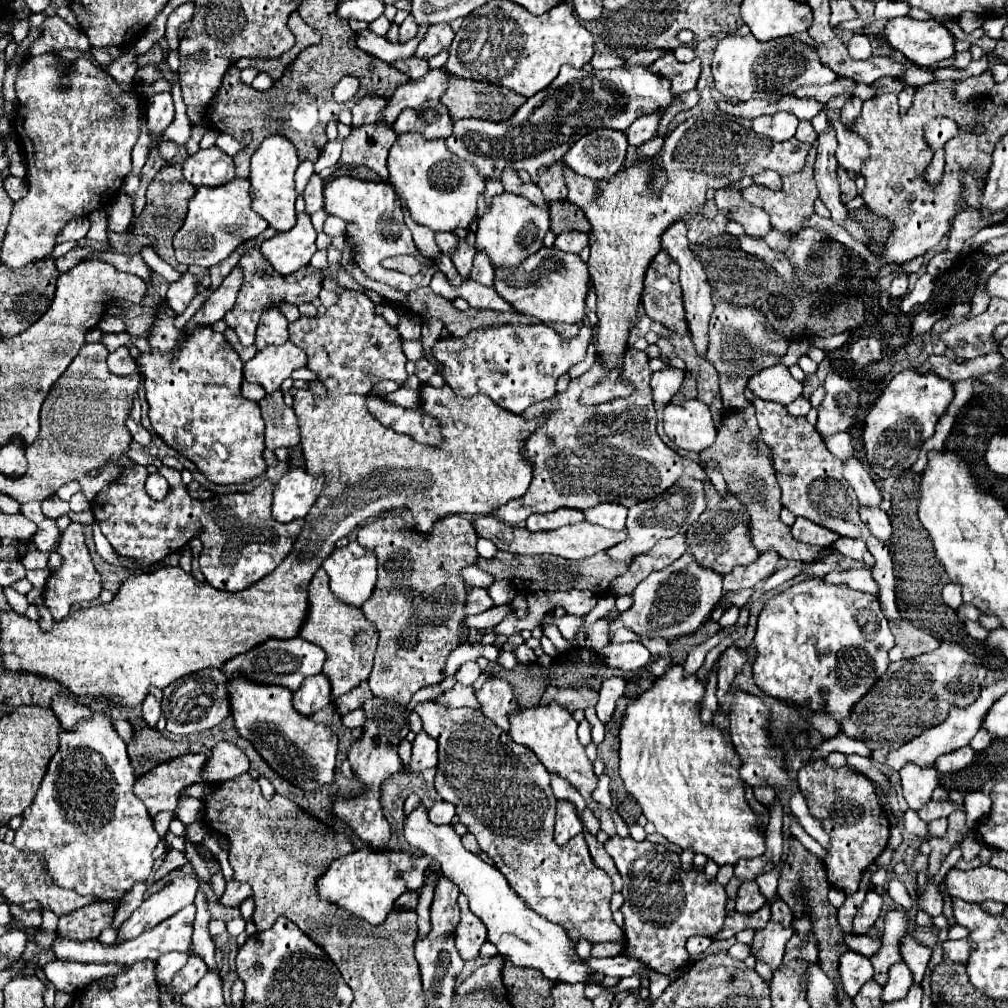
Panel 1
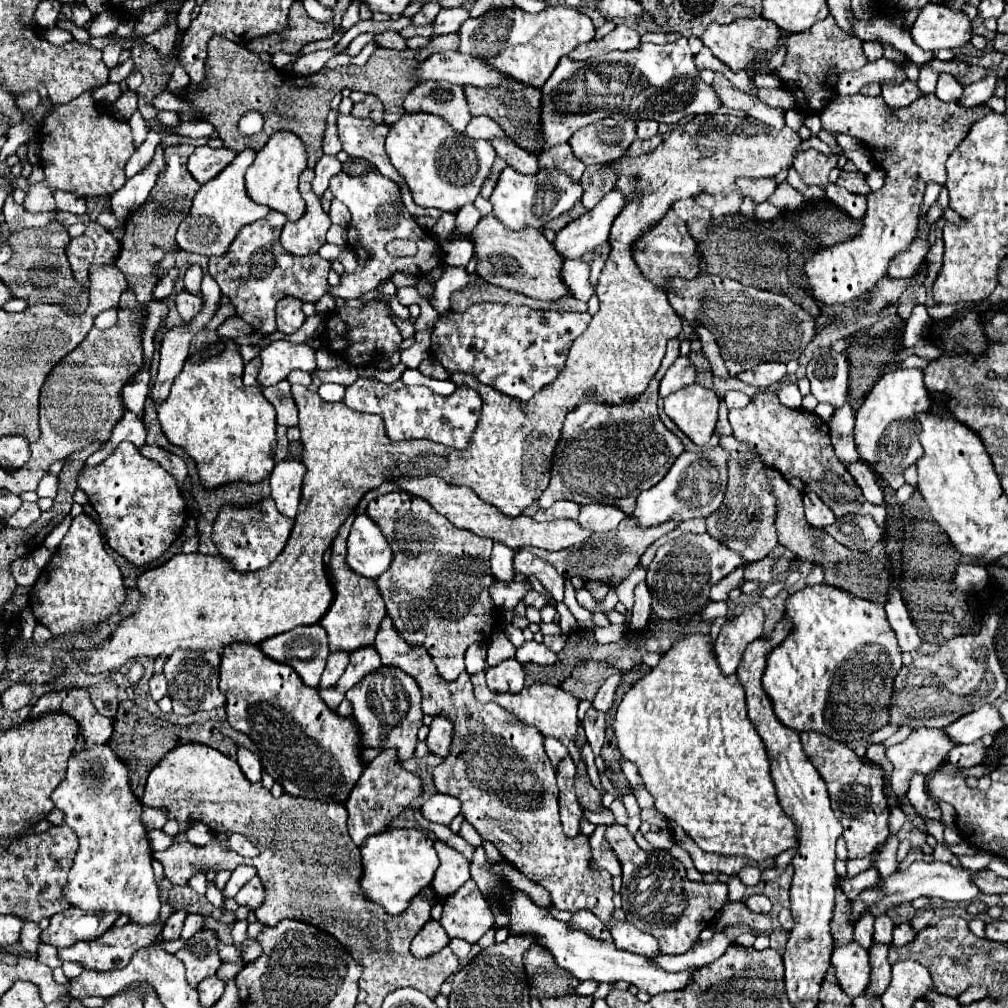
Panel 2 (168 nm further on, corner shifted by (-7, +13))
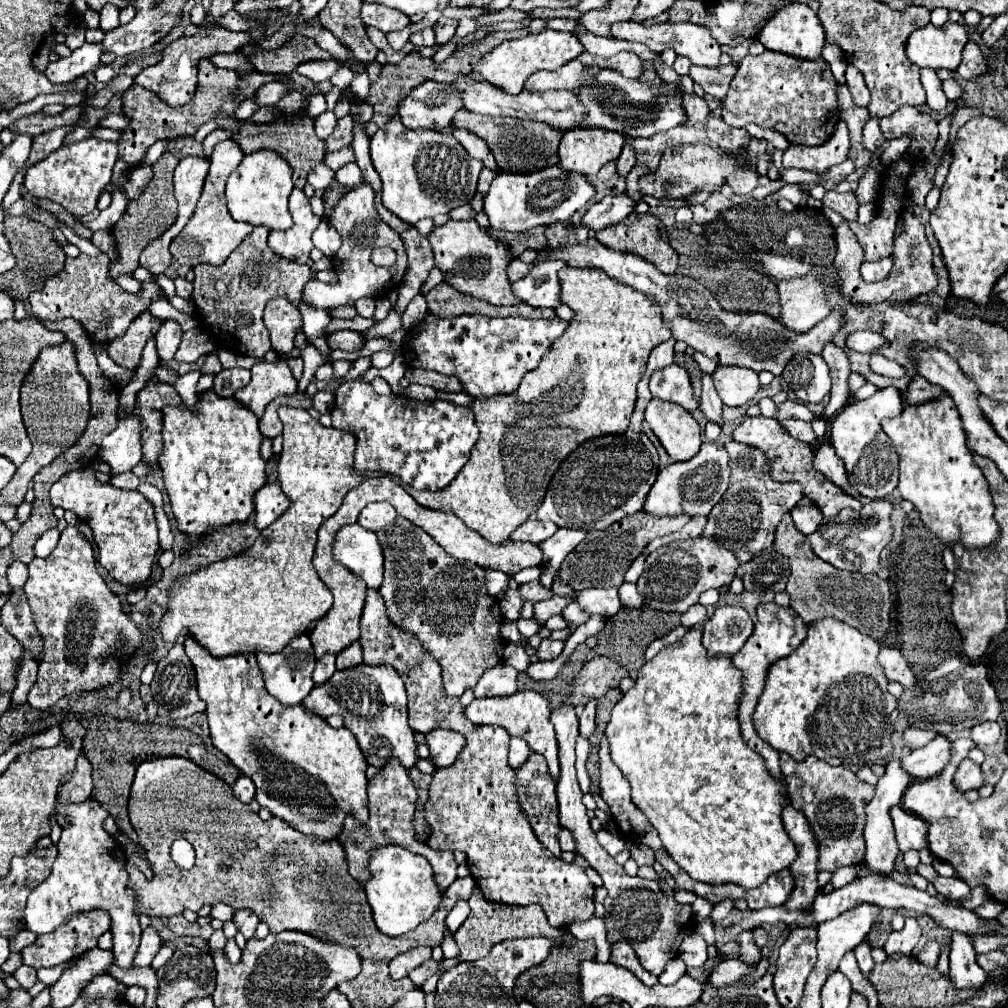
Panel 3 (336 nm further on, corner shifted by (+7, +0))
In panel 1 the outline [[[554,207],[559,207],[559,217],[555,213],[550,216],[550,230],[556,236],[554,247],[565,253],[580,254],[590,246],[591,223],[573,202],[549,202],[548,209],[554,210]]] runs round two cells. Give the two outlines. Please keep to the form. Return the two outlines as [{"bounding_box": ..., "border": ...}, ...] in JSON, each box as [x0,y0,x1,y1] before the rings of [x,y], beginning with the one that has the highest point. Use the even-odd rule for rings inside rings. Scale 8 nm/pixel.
[{"bounding_box":[548,200,592,236],"border":[[[568,200],[549,202],[548,209],[554,210],[554,207],[559,207],[559,217],[555,213],[550,216],[550,230],[554,232],[555,236],[566,231],[590,234],[592,230],[591,223],[578,205],[574,205],[573,202]]]},{"bounding_box":[554,231,590,254],"border":[[[566,231],[556,235],[554,247],[565,253],[580,254],[583,248],[590,246],[590,234],[579,231]]]}]

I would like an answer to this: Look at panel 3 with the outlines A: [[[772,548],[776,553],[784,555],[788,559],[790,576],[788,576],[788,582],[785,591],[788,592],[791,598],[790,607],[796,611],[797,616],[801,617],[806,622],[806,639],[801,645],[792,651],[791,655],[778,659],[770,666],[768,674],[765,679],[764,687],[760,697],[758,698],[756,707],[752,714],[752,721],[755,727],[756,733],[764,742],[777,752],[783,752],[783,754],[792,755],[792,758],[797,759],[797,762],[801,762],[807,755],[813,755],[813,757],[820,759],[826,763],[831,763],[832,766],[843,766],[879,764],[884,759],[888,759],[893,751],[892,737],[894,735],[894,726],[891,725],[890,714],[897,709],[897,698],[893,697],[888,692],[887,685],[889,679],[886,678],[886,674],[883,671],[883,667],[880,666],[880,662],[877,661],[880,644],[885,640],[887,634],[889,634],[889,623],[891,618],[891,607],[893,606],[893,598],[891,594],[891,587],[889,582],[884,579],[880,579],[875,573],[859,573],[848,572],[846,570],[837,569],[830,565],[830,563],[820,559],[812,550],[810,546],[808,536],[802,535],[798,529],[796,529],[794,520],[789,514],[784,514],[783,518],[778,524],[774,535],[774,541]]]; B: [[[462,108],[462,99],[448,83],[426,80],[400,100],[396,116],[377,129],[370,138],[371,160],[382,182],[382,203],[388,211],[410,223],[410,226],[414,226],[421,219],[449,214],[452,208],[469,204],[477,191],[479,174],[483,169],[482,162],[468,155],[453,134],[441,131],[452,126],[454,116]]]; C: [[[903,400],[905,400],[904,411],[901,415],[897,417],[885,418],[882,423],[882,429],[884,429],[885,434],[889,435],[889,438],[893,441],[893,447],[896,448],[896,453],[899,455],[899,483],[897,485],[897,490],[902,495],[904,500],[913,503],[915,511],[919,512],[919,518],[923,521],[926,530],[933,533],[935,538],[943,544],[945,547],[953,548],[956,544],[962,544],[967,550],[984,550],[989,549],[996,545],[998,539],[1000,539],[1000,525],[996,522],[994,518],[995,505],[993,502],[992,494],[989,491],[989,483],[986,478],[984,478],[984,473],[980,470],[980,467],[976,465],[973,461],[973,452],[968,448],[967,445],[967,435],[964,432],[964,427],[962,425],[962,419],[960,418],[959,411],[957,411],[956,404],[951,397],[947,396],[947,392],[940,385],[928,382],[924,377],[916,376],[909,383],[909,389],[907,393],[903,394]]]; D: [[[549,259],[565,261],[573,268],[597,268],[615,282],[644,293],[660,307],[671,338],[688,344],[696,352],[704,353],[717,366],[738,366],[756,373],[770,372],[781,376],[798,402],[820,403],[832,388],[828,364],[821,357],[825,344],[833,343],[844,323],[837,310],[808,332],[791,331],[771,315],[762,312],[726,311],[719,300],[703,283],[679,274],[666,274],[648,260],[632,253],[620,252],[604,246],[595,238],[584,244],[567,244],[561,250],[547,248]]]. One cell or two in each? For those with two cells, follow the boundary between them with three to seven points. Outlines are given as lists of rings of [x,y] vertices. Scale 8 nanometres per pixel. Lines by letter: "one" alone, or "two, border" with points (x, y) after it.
A: two, border (806, 623), (812, 622), (817, 618), (833, 617), (850, 623), (880, 642)
B: two, border (397, 113), (405, 126), (413, 129), (429, 128), (441, 131)
C: two, border (946, 396), (942, 395), (919, 404), (908, 403), (906, 405)
D: two, border (820, 355), (811, 351), (796, 352), (784, 366), (780, 373), (781, 375)

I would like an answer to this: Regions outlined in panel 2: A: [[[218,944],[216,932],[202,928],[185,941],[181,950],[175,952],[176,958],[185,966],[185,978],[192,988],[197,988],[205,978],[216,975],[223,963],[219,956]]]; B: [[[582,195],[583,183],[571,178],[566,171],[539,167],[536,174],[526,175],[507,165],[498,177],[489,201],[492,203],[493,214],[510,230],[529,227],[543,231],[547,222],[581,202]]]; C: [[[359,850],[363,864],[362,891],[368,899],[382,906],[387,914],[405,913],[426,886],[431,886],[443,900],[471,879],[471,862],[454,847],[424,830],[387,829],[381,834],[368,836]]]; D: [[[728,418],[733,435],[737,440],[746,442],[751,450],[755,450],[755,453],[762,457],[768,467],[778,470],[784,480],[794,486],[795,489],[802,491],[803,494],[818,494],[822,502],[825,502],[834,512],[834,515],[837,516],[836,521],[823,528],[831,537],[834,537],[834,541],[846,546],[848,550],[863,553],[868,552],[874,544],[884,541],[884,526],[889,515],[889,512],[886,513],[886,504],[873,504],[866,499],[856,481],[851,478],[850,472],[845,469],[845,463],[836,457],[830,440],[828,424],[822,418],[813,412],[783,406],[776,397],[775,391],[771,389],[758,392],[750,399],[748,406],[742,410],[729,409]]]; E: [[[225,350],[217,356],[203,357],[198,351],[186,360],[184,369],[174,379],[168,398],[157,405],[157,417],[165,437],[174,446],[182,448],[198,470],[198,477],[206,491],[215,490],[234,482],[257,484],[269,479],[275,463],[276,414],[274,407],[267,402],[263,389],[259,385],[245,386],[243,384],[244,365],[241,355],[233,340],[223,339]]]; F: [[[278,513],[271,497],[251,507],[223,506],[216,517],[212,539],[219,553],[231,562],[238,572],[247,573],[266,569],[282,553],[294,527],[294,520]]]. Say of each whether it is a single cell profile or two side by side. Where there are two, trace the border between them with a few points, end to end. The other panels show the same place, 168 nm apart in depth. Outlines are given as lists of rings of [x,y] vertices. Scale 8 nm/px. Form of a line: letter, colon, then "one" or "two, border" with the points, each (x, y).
A: one
B: one
C: two, border (435, 839), (433, 846), (439, 860), (439, 865), (430, 882), (431, 885)
D: two, border (837, 517), (845, 513), (868, 514), (883, 526)
E: one
F: one

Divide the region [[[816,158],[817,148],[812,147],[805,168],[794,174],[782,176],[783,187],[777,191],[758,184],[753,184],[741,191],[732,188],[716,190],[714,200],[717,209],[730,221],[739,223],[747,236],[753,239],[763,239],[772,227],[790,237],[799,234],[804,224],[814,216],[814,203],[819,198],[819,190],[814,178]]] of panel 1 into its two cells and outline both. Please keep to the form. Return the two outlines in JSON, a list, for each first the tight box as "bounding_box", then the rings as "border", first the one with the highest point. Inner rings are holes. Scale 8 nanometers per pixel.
[{"bounding_box":[741,147,819,236],"border":[[[812,147],[802,171],[782,176],[782,189],[777,191],[765,187],[765,185],[753,184],[751,187],[741,190],[744,202],[752,206],[760,207],[768,213],[773,229],[787,236],[795,236],[804,228],[804,224],[815,214],[814,203],[819,198],[819,190],[814,178],[814,163],[817,158],[817,148]]]},{"bounding_box":[714,189,772,239],"border":[[[718,189],[715,192],[714,200],[717,209],[726,215],[730,221],[739,223],[748,237],[763,239],[771,231],[772,226],[768,213],[760,207],[744,202],[740,190]]]}]

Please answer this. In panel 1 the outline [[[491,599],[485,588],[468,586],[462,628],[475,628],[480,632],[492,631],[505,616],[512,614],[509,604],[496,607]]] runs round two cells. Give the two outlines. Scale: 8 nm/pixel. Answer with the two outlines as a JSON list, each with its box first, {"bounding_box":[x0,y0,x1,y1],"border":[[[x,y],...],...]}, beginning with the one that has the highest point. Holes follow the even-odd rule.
[{"bounding_box":[464,586,494,616],"border":[[[468,586],[466,600],[464,600],[465,616],[487,611],[491,606],[494,606],[494,602],[491,599],[485,588]]]},{"bounding_box":[462,604,512,632],"border":[[[509,604],[500,605],[498,607],[491,606],[483,613],[465,616],[462,622],[462,628],[475,628],[480,632],[492,631],[505,616],[512,614]]]}]

